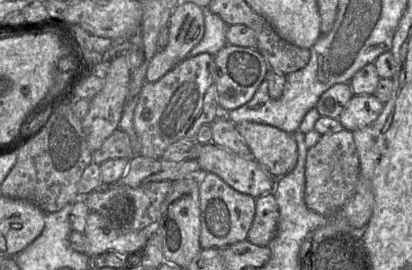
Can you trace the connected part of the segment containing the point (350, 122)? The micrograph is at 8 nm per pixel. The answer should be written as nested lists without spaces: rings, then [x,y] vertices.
[[[353,95],[338,117],[345,130],[354,132],[373,123],[382,113],[384,104],[372,95]]]

